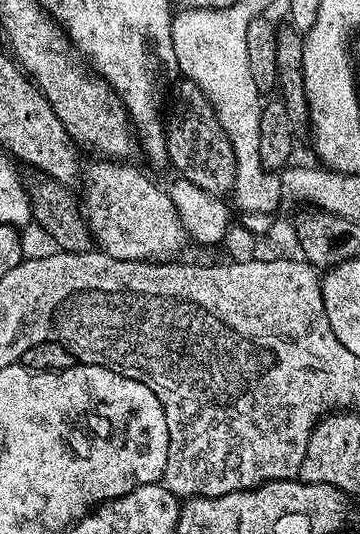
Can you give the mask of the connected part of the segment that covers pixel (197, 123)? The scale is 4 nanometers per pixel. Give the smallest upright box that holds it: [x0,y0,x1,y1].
[164,79,236,195]

